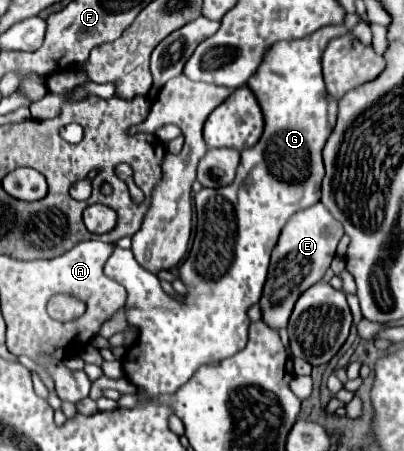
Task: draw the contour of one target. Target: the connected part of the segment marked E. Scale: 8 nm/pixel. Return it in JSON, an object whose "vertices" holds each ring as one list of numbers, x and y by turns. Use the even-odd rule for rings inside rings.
{"vertices":[[322,202,296,212,286,222,278,238,278,244,272,250,270,270,264,284,264,294,260,298,262,320,268,326,284,328,288,324,288,318,292,314,292,308,298,296,310,286,314,286,316,282,320,282,324,272,330,268,330,262,336,254,336,244,342,236,344,236,344,230,340,222,328,212,328,208]]}

